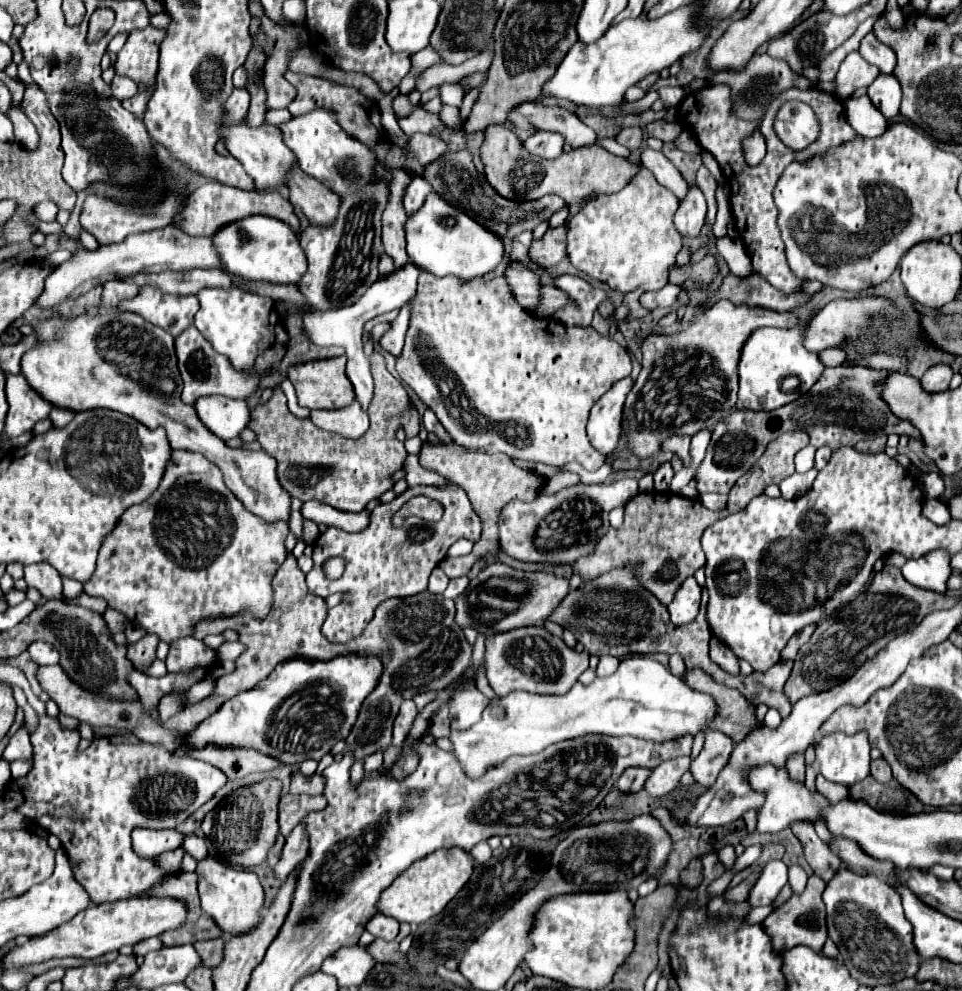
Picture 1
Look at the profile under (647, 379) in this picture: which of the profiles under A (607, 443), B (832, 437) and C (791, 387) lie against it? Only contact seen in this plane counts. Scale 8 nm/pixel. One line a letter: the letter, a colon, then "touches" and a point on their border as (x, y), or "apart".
A: touches (622, 410)
B: touches (723, 419)
C: touches (743, 345)

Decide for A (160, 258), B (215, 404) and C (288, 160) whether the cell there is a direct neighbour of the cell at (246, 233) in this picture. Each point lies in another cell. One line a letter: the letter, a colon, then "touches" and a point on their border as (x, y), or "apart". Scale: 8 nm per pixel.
A: touches (216, 250)
B: apart
C: apart

